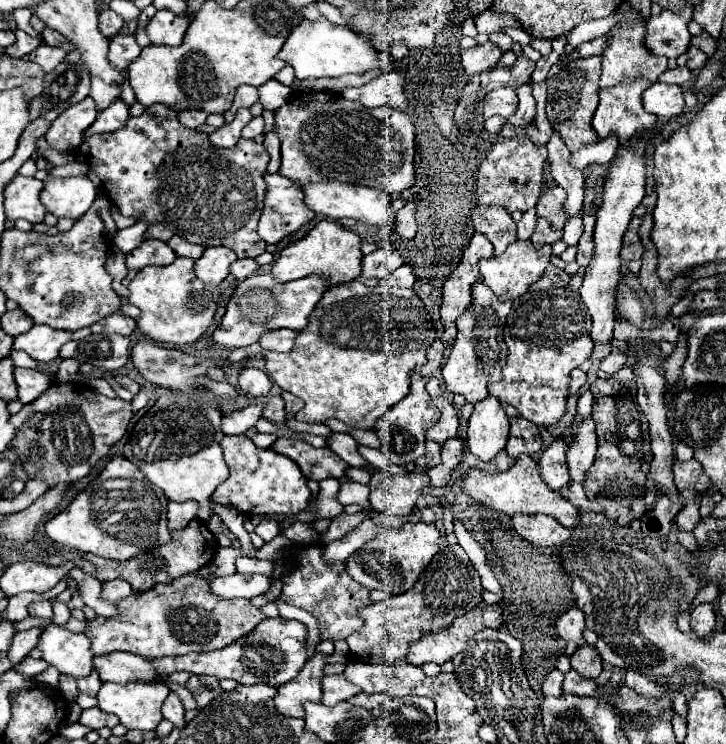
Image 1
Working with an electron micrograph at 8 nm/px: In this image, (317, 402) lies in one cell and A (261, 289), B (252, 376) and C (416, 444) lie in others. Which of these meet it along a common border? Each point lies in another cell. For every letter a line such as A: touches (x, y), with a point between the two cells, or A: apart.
A: touches (313, 310)
B: touches (268, 376)
C: touches (398, 401)

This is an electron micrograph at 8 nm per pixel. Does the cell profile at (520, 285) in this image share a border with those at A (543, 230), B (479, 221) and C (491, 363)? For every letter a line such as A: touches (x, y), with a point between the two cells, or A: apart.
A: touches (537, 246)
B: touches (501, 253)
C: touches (494, 292)

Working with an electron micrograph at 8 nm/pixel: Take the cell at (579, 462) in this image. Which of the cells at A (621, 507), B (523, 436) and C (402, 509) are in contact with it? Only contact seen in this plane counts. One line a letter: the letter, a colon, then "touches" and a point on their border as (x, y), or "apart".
A: touches (596, 447)
B: apart
C: apart

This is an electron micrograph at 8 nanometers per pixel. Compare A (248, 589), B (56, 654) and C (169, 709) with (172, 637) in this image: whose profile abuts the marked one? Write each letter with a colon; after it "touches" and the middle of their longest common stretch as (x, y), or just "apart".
A: touches (224, 597)
B: touches (89, 644)
C: apart

